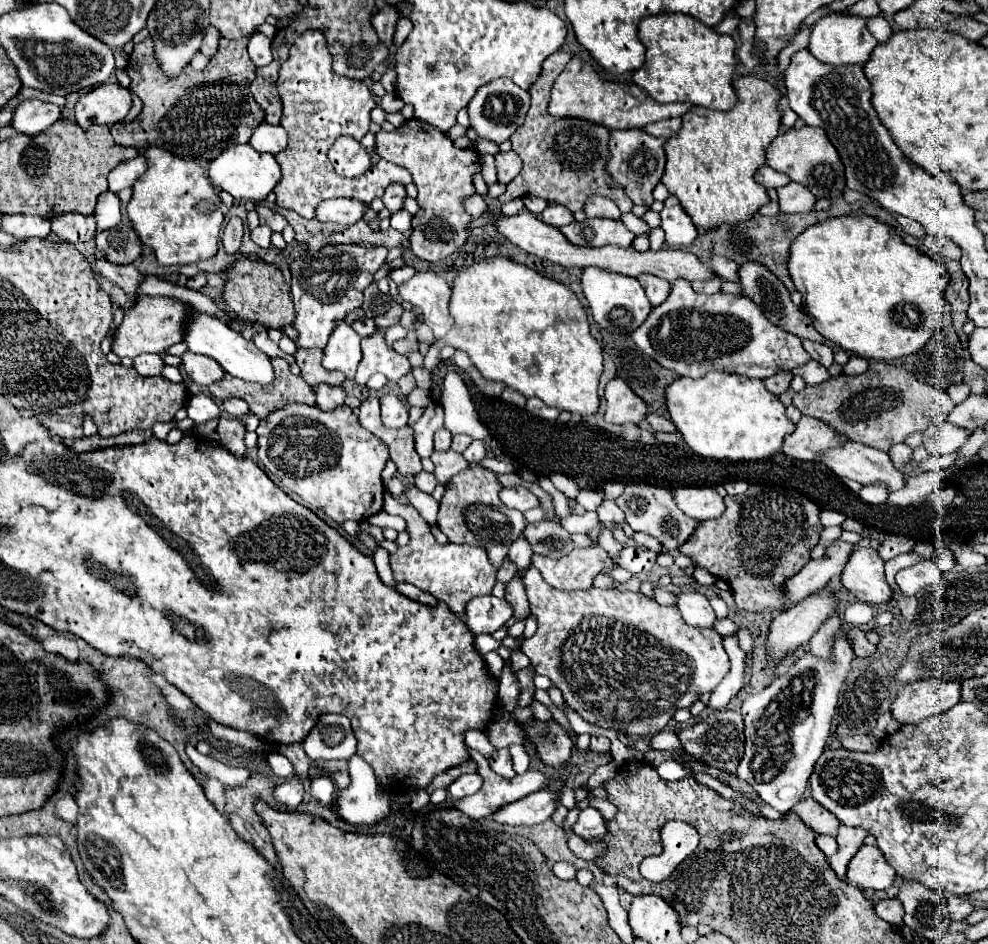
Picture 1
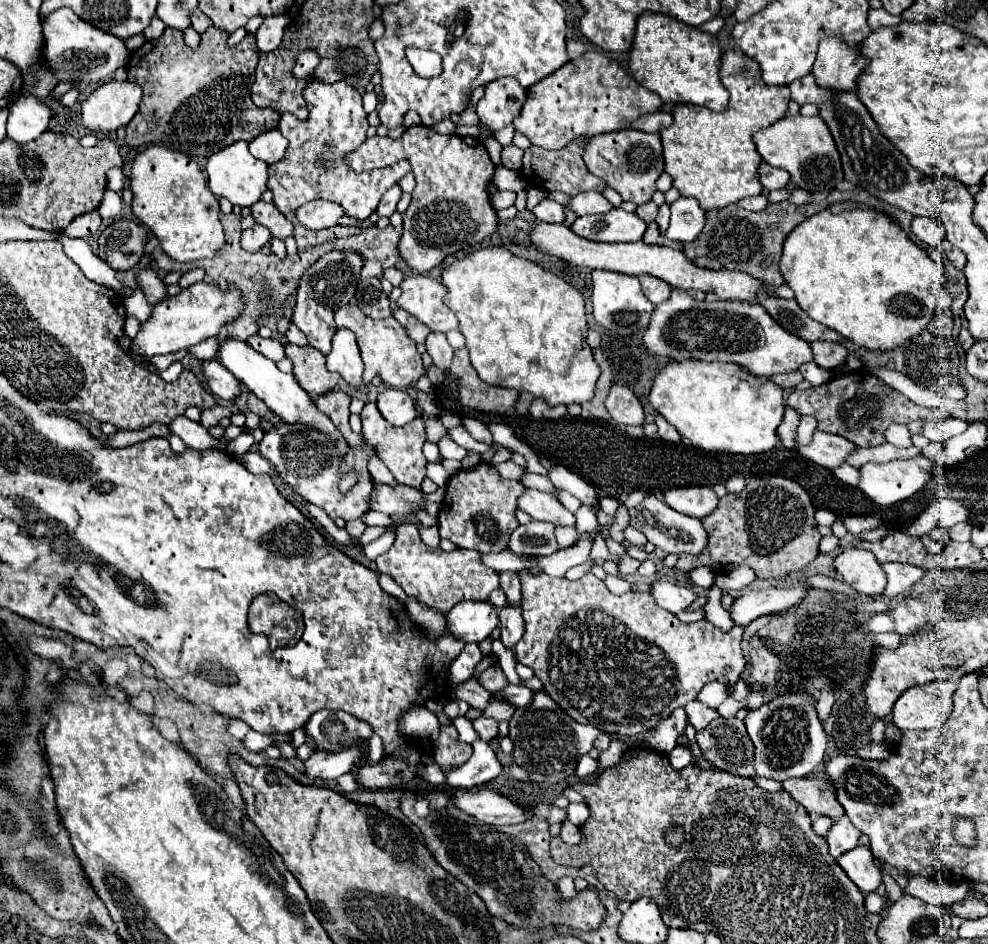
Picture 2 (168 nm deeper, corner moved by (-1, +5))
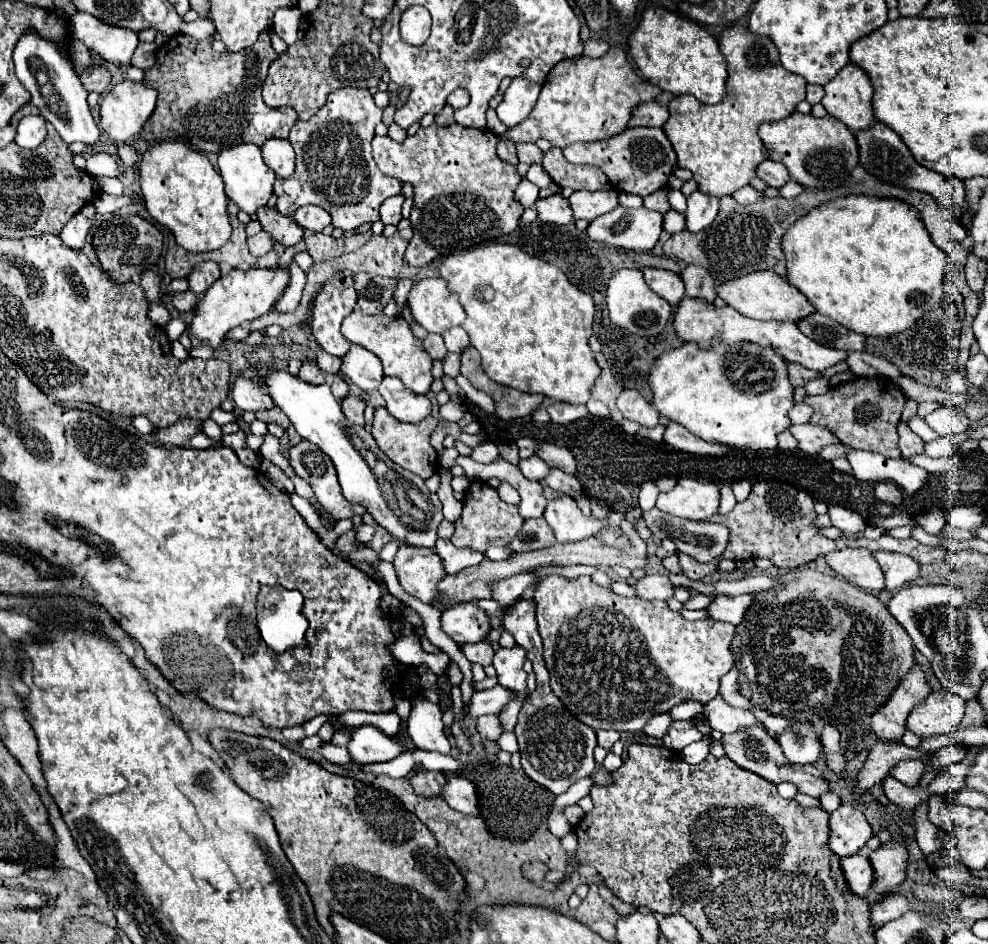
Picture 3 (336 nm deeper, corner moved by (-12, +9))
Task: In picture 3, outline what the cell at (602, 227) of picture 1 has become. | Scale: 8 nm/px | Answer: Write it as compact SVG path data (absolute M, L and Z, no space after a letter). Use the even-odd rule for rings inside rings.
M616 207L614 211L594 219L590 225L588 225L588 237L592 241L600 241L604 245L610 245L610 247L622 247L626 251L650 251L656 243L658 243L658 237L662 233L662 213L656 213L656 211L650 211L646 207L640 207L640 209L626 209L626 207Z

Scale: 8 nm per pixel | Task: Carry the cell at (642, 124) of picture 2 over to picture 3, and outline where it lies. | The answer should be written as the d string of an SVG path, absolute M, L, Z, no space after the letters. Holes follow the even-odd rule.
M648 101L648 105L638 105L632 113L632 121L628 127L662 127L668 121L670 113L666 107L658 105L656 101Z

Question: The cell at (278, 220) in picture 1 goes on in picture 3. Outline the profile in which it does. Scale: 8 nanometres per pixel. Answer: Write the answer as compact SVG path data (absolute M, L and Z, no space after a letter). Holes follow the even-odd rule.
M260 207L258 209L258 221L260 221L262 229L266 233L270 233L274 243L294 247L302 239L304 229L292 217L286 217L286 215L278 213L276 209Z

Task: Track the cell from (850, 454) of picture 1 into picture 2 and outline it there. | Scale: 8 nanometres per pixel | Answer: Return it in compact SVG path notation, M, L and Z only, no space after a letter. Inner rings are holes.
M815 431L813 433L813 441L805 447L799 447L797 451L827 469L837 469L841 465L845 465L847 457L857 449L857 445L853 447L851 441L847 441L845 437L833 435L833 433L825 433L825 431Z

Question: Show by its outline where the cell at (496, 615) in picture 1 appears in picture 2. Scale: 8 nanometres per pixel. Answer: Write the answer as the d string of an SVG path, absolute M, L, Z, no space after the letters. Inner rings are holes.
M461 601L447 613L447 629L465 643L481 643L499 625L499 613L489 601Z

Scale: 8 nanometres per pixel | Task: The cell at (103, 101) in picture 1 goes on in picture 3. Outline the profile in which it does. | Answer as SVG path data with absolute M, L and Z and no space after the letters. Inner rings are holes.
M122 81L112 87L100 105L100 125L118 143L138 135L156 107L156 91L144 83Z

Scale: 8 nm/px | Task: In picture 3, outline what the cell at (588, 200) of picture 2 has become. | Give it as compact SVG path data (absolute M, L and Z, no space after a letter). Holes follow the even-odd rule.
M574 191L570 195L570 207L574 213L574 219L586 219L594 221L596 217L612 211L618 207L618 191Z

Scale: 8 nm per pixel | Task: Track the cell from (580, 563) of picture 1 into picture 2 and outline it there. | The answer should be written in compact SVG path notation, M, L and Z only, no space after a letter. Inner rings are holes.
M601 535L597 537L597 541L595 541L595 545L593 545L591 559L613 559L613 557L609 555L609 551L607 551L607 547L605 547L605 541L603 541L603 537L601 537Z

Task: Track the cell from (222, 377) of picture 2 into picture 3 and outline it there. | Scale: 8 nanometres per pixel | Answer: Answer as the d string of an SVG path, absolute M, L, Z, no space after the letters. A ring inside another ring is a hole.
M238 377L236 383L232 385L232 399L240 411L254 411L256 413L256 411L264 411L264 409L274 407L272 397L246 377Z

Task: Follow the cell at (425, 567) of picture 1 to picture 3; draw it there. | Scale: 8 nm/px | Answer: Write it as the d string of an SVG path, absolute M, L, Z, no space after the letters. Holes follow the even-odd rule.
M400 545L394 569L402 589L422 603L430 603L436 597L436 585L446 575L442 559L432 549L410 545Z

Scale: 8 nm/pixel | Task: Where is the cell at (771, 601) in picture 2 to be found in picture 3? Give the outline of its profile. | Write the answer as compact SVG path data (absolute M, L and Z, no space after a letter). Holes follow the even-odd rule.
M748 593L738 595L738 597L722 595L722 597L714 597L710 601L710 605L706 607L706 611L708 611L710 619L728 621L732 625L738 625L744 619L744 613L750 607L750 603L752 603L752 597Z

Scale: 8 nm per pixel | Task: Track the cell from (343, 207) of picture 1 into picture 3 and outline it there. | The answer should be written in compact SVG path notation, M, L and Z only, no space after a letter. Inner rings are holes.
M306 205L306 207L300 207L296 213L294 213L294 221L302 227L302 229L308 229L308 231L322 231L326 225L330 225L330 215L316 207L316 205Z

